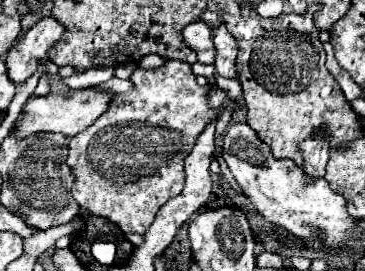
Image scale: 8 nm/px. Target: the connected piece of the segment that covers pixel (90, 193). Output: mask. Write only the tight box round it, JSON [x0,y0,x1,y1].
[67,60,241,234]

